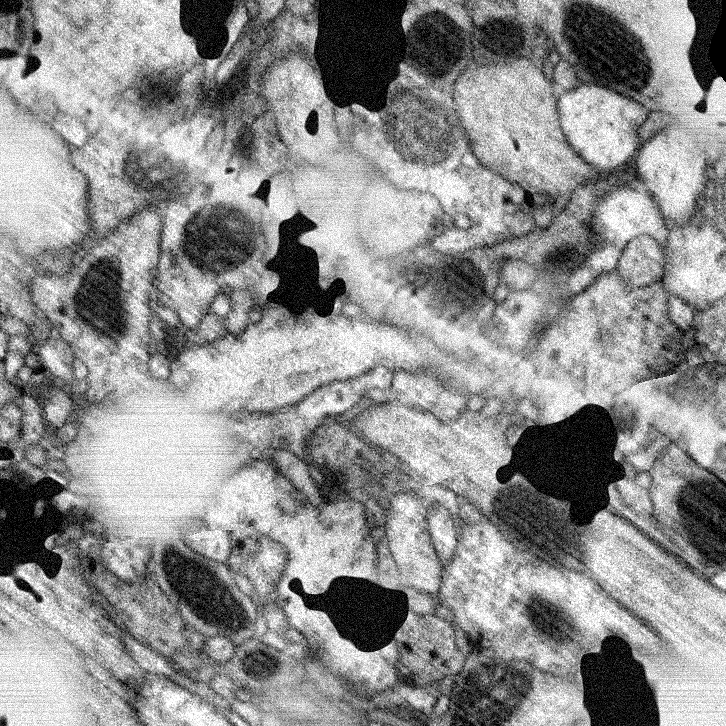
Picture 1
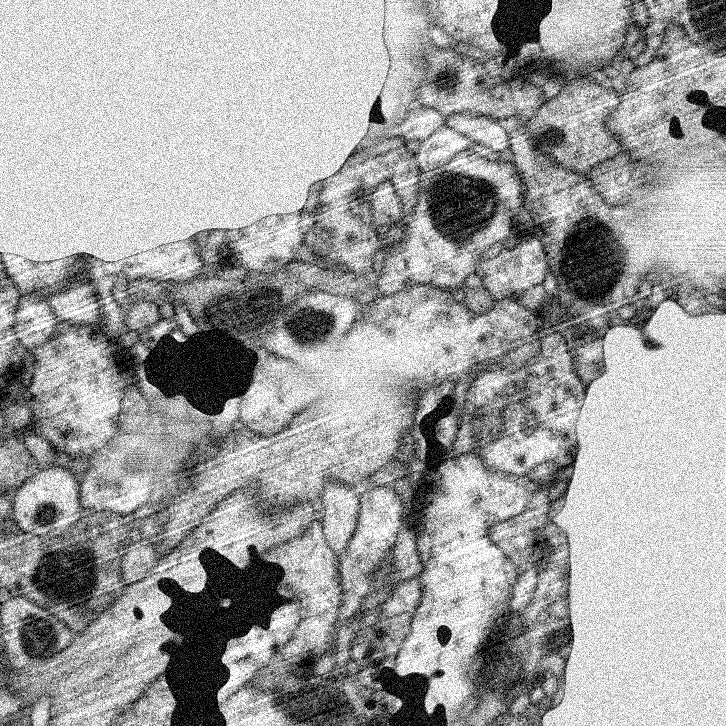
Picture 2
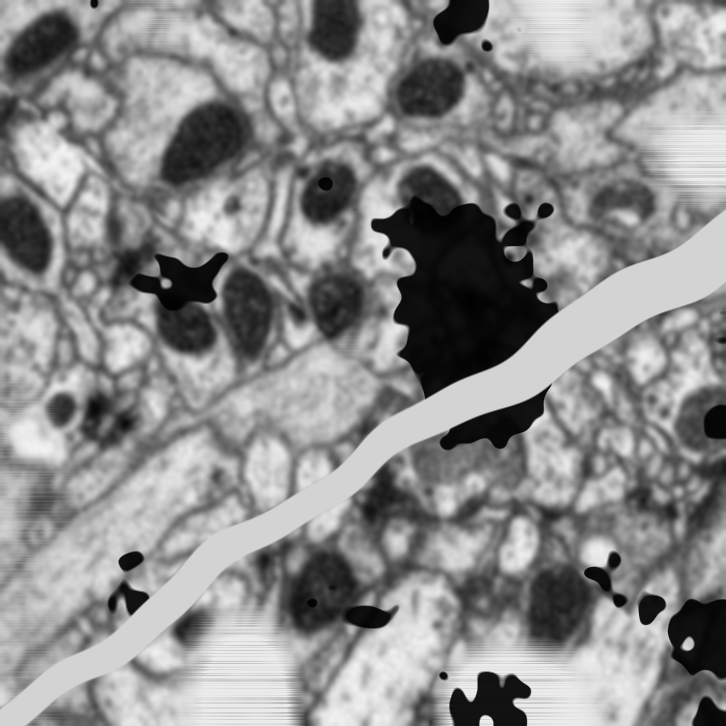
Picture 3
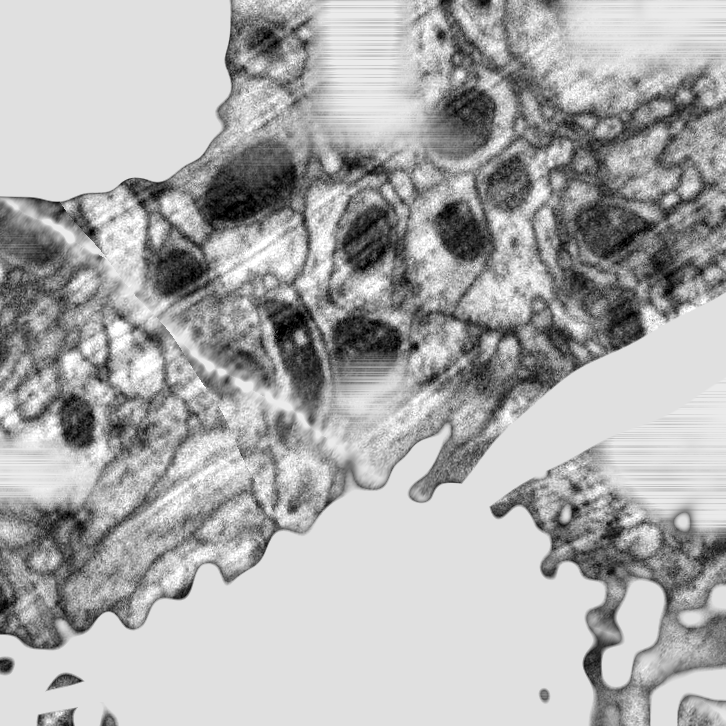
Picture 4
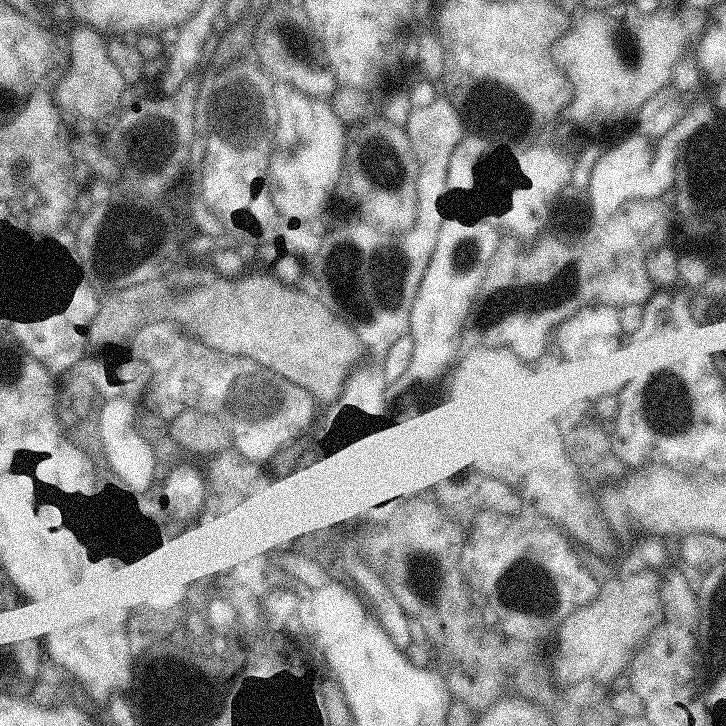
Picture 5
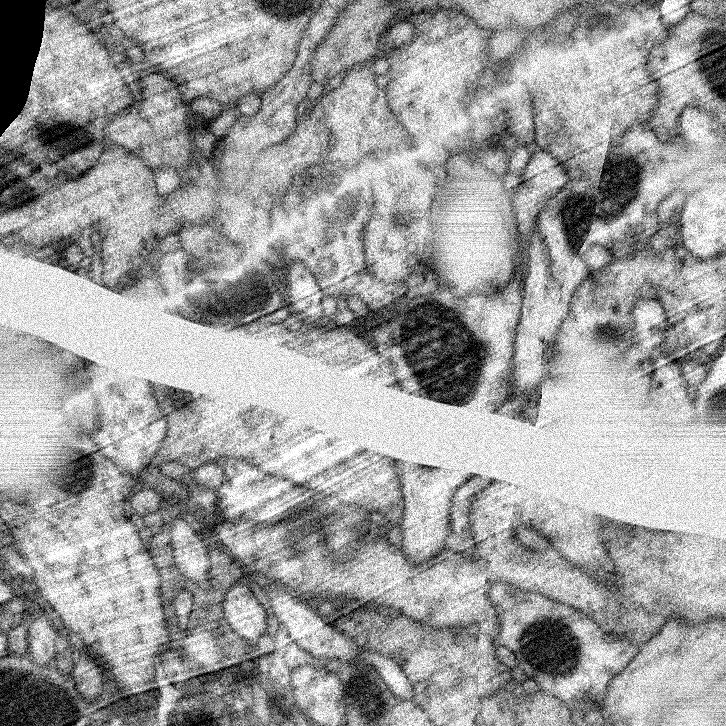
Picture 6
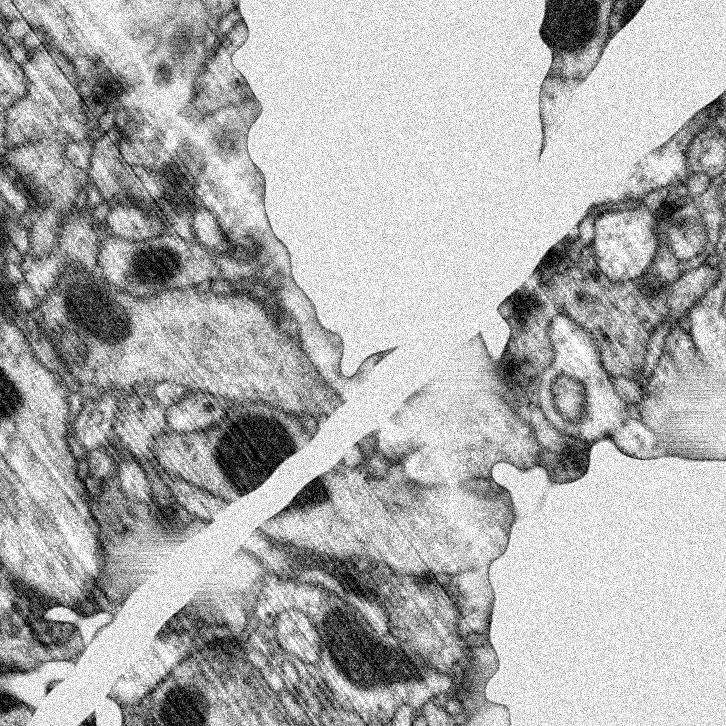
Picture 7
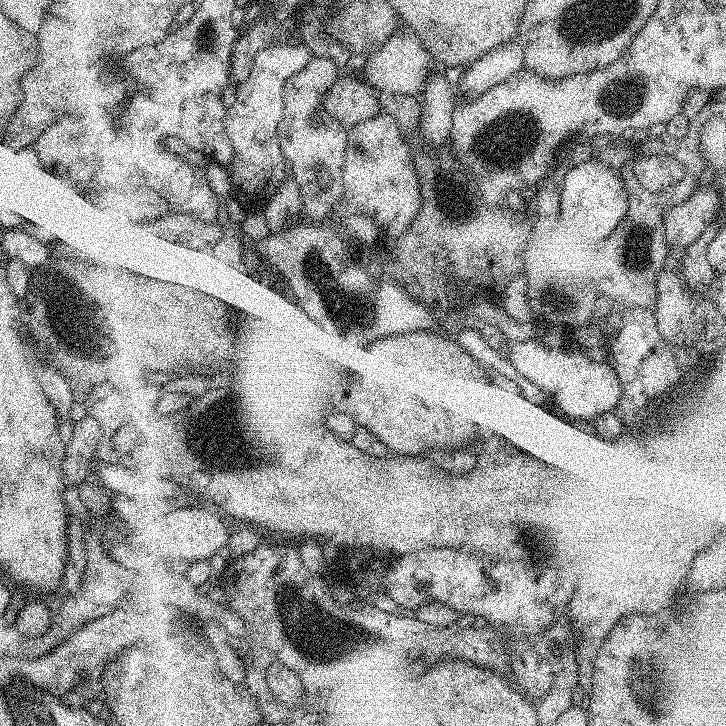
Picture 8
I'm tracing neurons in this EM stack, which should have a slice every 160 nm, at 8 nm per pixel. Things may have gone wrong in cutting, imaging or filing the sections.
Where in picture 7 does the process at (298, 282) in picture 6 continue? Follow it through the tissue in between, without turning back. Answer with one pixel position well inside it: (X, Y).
(206, 229)

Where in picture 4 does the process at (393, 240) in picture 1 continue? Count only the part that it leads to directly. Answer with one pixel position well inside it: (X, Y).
(240, 258)

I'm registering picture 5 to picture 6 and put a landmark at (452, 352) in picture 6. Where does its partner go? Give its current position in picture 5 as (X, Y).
(366, 288)

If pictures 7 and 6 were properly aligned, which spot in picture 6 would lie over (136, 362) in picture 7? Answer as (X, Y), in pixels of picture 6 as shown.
(201, 439)

